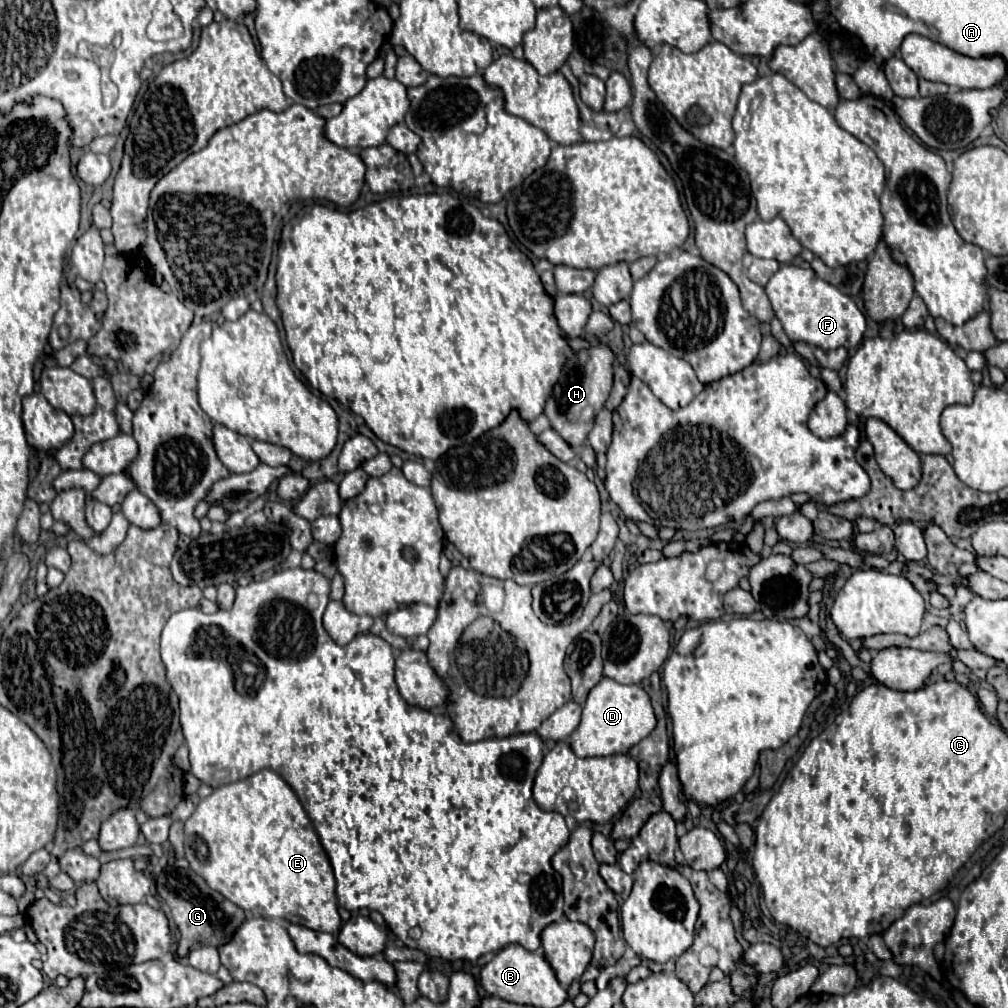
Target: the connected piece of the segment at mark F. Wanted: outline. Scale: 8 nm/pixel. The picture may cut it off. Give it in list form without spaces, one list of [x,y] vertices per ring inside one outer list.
[[[783,265],[765,285],[765,293],[791,341],[803,341],[829,351],[837,347],[853,349],[863,339],[865,317],[857,309],[855,301],[843,295],[831,283],[819,279],[813,269]]]

